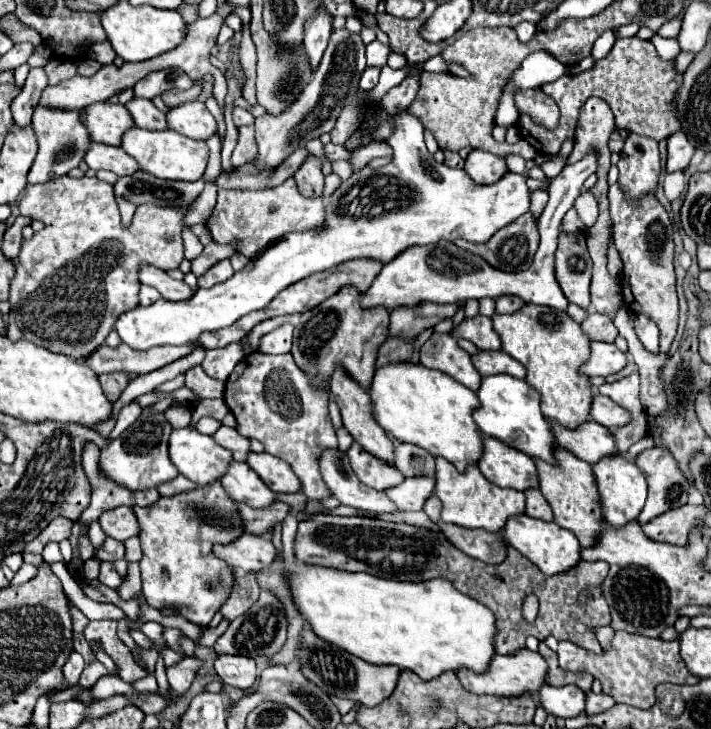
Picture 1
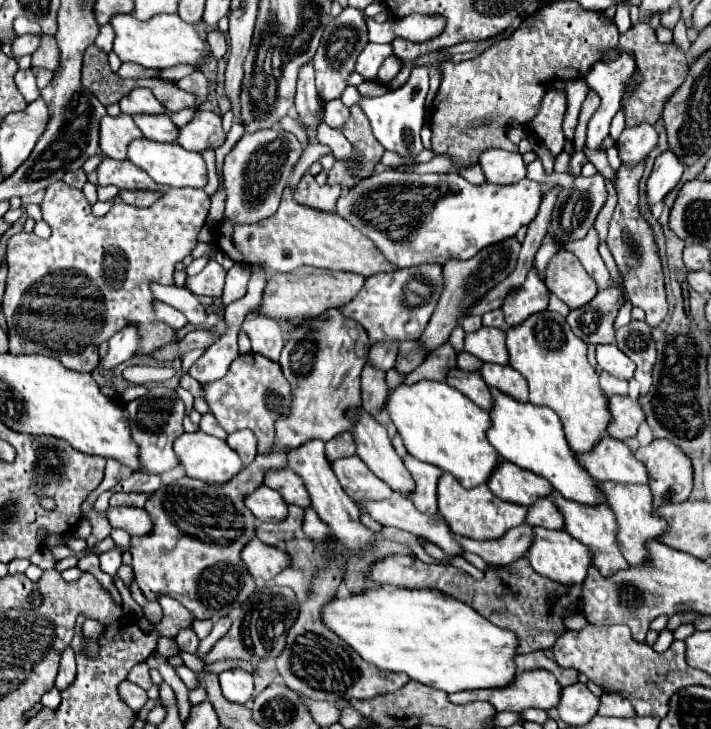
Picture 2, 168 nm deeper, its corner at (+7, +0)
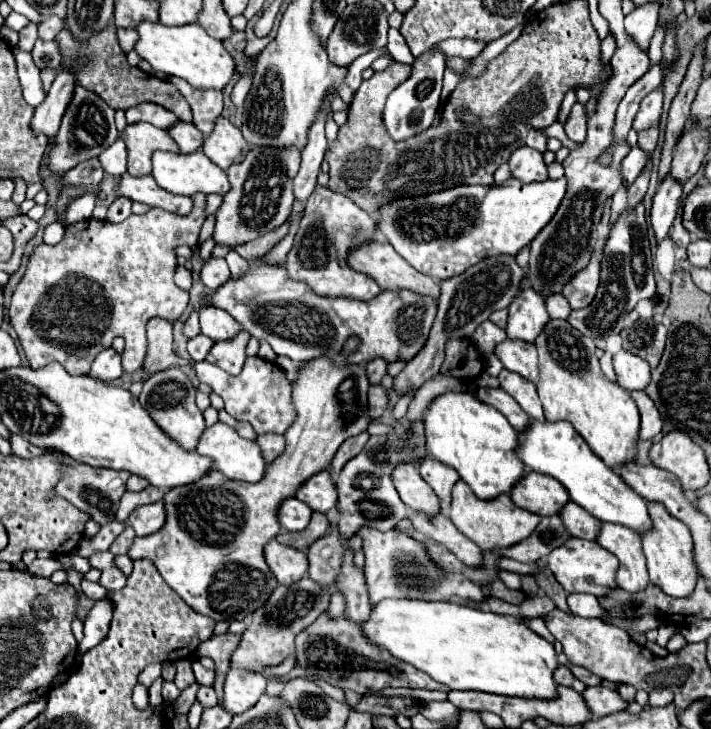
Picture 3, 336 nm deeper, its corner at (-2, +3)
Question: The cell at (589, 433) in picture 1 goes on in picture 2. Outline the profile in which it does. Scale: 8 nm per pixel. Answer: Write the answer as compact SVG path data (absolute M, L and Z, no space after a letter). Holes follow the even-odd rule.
M610 436L598 440L590 452L578 454L578 462L582 462L582 466L586 466L586 472L598 482L600 480L612 480L620 484L648 482L646 466L634 458L634 454L622 440Z

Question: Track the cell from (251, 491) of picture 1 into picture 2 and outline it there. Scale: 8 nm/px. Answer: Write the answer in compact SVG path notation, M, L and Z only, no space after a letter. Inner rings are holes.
M266 484L258 486L258 490L248 494L244 498L244 504L260 522L280 522L282 518L286 518L284 498Z

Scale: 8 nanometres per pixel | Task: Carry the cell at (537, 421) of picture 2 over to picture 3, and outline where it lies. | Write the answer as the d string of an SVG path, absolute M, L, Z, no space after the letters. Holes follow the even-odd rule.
M531 421L525 433L519 433L517 455L523 459L527 469L545 473L555 477L571 495L571 501L581 505L599 521L617 523L623 527L631 527L635 533L645 533L653 527L647 503L641 495L637 495L611 467L607 467L583 441L581 435L567 421L557 423L539 423Z

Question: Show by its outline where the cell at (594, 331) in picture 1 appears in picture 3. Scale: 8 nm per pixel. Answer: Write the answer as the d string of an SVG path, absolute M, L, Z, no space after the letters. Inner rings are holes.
M639 203L633 209L627 207L609 231L603 261L601 261L601 283L593 303L585 309L571 311L567 323L591 339L621 333L623 319L637 305L637 301L651 299L655 295L655 279L653 279L651 265L653 259L651 259L649 239L647 239L645 205Z

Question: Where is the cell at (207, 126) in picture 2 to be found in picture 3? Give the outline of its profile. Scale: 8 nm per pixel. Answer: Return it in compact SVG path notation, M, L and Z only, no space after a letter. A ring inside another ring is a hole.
M225 117L217 119L213 133L203 143L203 153L221 169L231 167L233 163L241 163L247 151L249 143L243 139L241 131Z

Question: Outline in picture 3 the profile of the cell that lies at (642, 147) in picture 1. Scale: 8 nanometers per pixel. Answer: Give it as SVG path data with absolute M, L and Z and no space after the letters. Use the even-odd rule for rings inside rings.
M663 89L651 91L651 93L641 101L639 113L637 113L635 121L633 121L635 131L641 131L641 129L647 129L647 127L657 125L657 123L659 123L659 117L661 117L661 105L663 105Z

